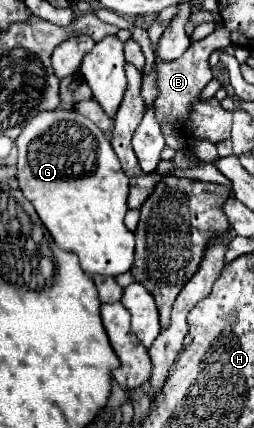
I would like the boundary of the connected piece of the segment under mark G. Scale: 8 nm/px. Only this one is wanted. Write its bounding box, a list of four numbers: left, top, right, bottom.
[16,108,134,276]

